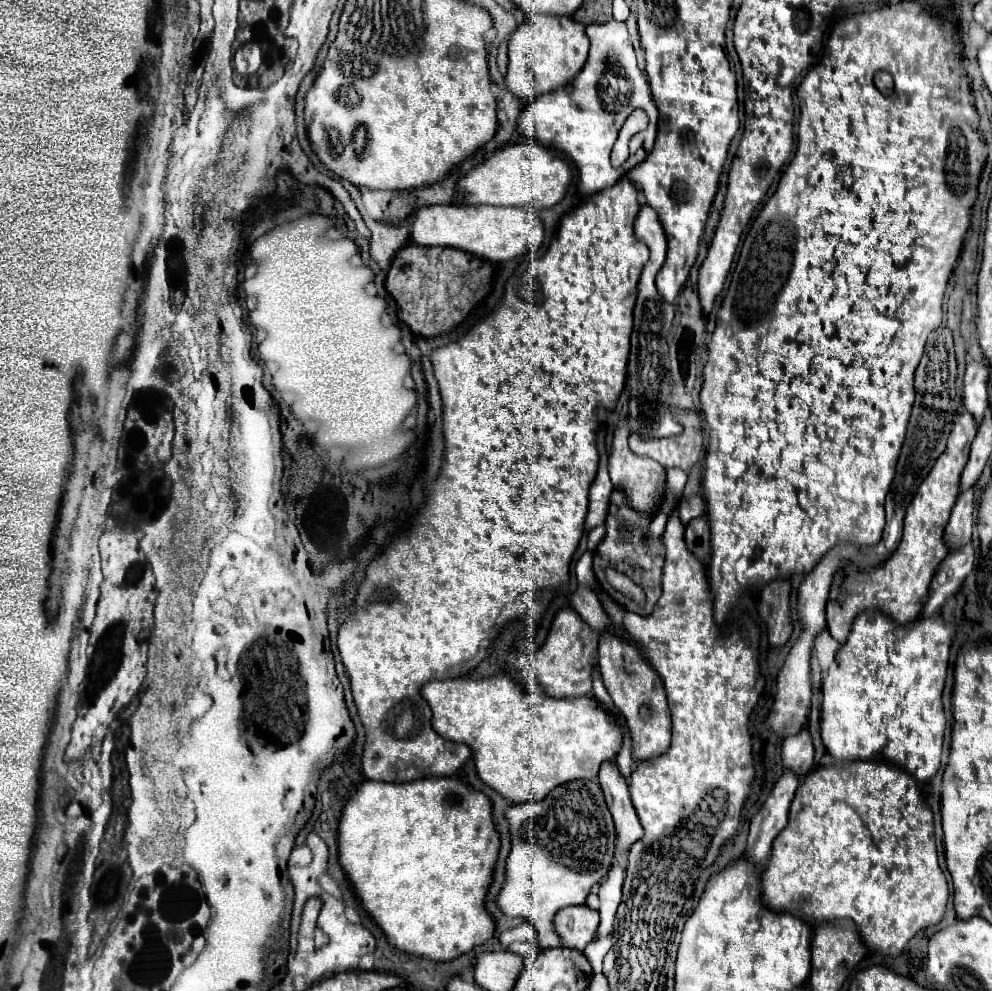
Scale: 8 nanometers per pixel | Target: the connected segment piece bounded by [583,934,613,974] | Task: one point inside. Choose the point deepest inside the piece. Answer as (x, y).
(594, 952)

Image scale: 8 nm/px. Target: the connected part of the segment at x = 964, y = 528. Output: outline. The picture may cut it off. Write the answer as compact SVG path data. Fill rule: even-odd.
M975 486L961 492L951 510L951 518L945 528L945 536L947 536L945 542L949 544L949 550L959 548L971 540L973 512L975 512Z

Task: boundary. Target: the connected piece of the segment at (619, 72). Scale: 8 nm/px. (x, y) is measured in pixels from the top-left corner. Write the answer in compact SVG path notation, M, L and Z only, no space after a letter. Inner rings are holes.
M591 22L587 26L587 36L591 40L589 58L583 66L583 70L559 90L553 90L551 94L539 94L535 98L527 112L521 118L519 130L525 136L533 136L539 144L547 148L561 150L567 158L575 162L575 168L579 172L579 192L581 194L595 194L607 186L613 186L619 178L623 178L633 166L643 162L643 158L651 152L655 134L657 134L657 106L651 98L651 88L645 76L641 74L635 58L635 50L627 32L625 22ZM611 78L611 112L605 106L603 100L603 86ZM637 108L643 108L649 124L643 132L637 132L633 140L629 142L629 158L623 162L623 166L613 168L611 166L611 150L617 140L617 134L623 126L623 122L629 118L629 114ZM533 116L535 132L529 132L529 120Z

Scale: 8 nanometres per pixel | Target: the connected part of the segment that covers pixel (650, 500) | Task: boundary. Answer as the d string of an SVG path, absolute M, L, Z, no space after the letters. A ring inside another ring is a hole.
M627 418L621 420L621 426L615 430L613 436L613 444L611 444L611 456L609 456L609 476L613 480L615 488L621 488L627 496L627 500L631 502L631 506L637 512L653 512L663 498L663 490L665 490L665 470L655 464L651 458L643 458L637 456L635 452L629 450L627 446L627 438L629 438L629 428L627 428Z

